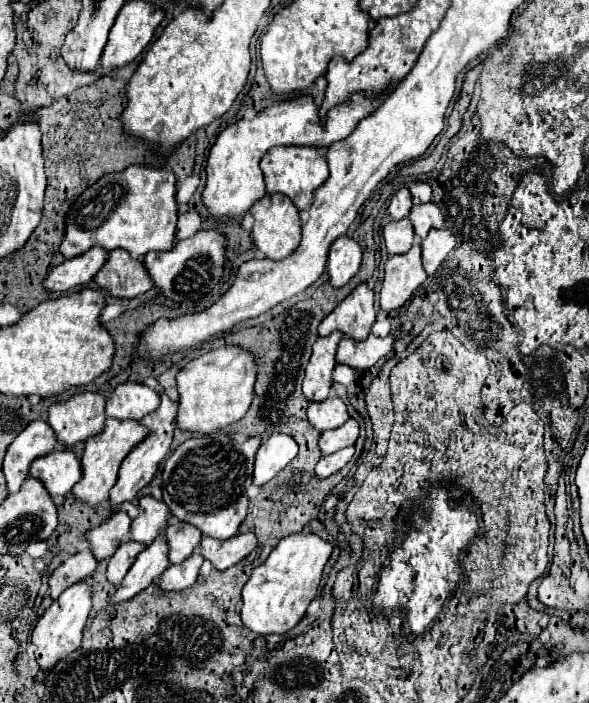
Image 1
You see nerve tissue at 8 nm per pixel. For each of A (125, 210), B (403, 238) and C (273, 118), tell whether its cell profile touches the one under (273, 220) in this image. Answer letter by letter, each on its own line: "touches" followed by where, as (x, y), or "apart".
A: apart
B: apart
C: touches (256, 201)

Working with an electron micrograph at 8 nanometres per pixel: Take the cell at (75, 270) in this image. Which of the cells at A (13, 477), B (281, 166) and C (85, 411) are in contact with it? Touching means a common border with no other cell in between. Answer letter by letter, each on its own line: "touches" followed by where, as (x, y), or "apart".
A: apart
B: apart
C: apart

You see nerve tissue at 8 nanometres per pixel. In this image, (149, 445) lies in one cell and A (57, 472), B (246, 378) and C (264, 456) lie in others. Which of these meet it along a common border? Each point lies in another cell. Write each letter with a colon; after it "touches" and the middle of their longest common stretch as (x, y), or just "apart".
A: apart
B: touches (176, 414)
C: apart

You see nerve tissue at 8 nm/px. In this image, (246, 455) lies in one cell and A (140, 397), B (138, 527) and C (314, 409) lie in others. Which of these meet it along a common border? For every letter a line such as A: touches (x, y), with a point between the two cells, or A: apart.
A: apart
B: touches (165, 505)
C: apart

